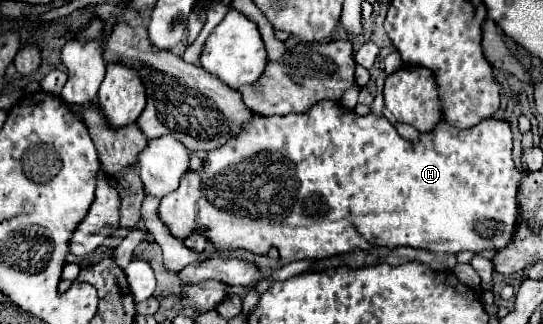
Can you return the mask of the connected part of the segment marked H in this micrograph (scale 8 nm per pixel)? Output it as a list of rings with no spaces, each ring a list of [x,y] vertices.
[[[324,101],[312,107],[308,115],[272,115],[262,117],[254,115],[244,123],[244,131],[236,135],[236,139],[230,139],[224,143],[224,147],[218,147],[216,151],[208,153],[206,161],[200,169],[188,171],[184,179],[180,179],[180,187],[168,195],[158,205],[158,217],[166,225],[168,233],[180,241],[184,241],[194,229],[200,229],[210,243],[214,243],[220,251],[236,251],[244,249],[256,255],[266,255],[272,247],[280,253],[280,265],[288,265],[292,261],[300,259],[326,259],[334,255],[348,253],[352,249],[370,249],[370,247],[388,247],[394,249],[398,245],[402,247],[416,247],[426,249],[432,253],[460,253],[460,251],[486,251],[486,249],[502,249],[510,243],[518,219],[518,183],[522,179],[522,173],[514,167],[512,161],[512,131],[510,125],[498,119],[484,119],[472,129],[460,131],[448,123],[440,123],[440,127],[434,127],[428,133],[422,133],[416,141],[406,141],[400,137],[394,129],[394,125],[376,113],[368,115],[356,115],[354,109],[342,107],[342,103]]]

